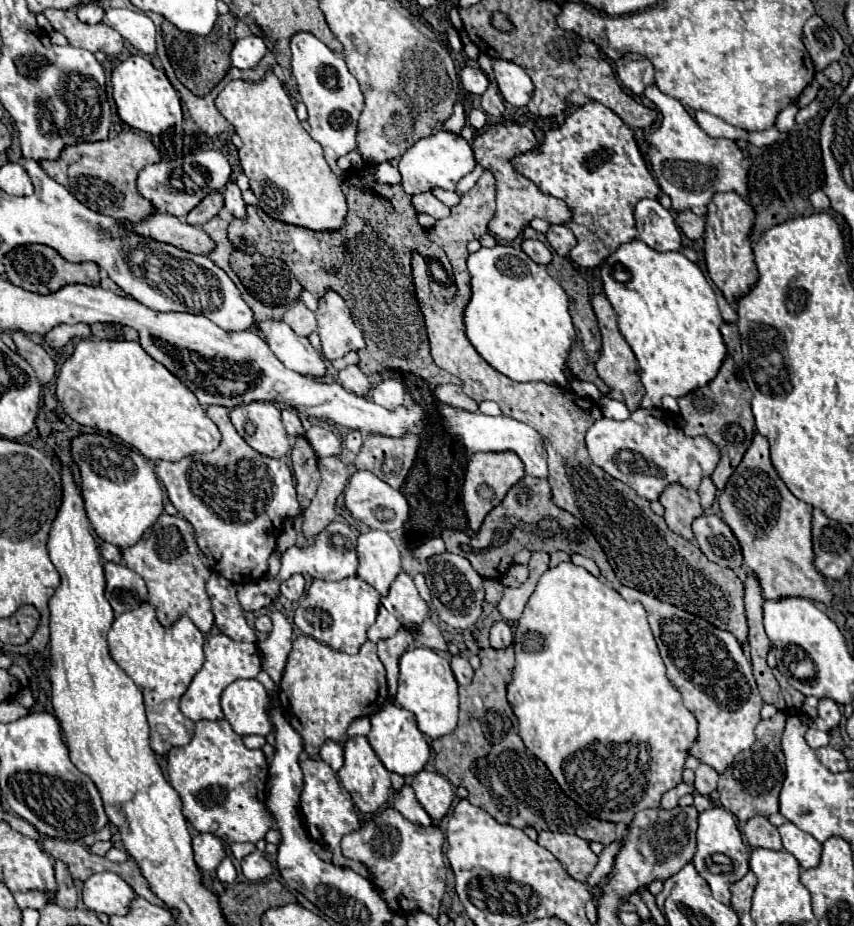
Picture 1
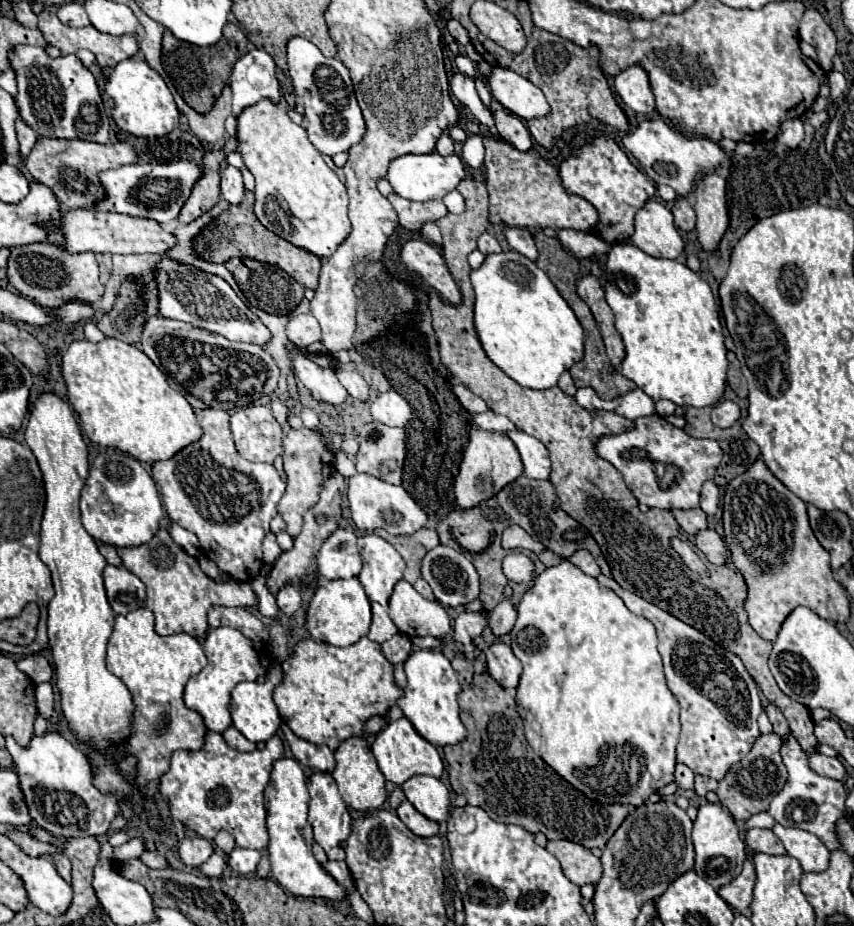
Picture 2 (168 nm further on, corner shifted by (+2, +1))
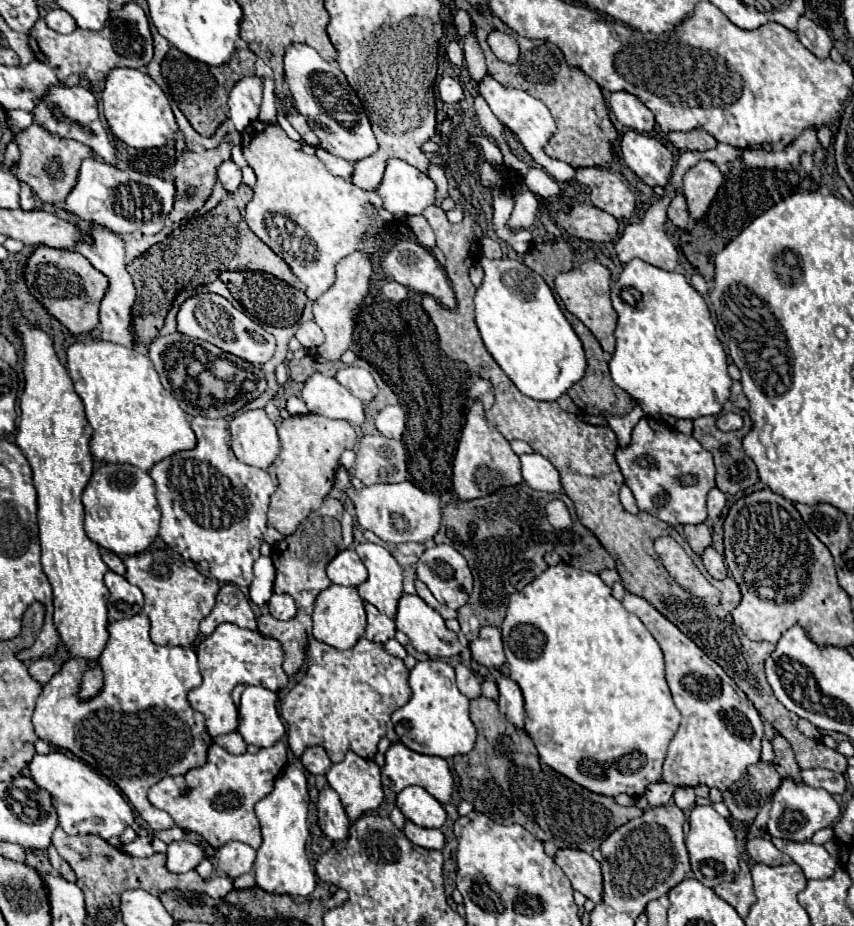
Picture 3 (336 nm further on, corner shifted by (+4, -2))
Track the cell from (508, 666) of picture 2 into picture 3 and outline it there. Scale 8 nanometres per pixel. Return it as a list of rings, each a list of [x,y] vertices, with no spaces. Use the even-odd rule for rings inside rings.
[[[508,676],[498,678],[498,690],[500,690],[500,714],[508,716],[516,728],[524,730],[524,698],[516,682],[512,682]]]

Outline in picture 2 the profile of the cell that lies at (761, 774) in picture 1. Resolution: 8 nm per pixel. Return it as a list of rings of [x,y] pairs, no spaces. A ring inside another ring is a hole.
[[[774,731],[760,735],[754,747],[750,749],[750,753],[742,761],[732,765],[726,777],[720,781],[716,795],[720,799],[720,805],[728,809],[736,821],[746,821],[756,813],[768,811],[772,797],[784,787],[788,773],[780,757],[780,745],[782,745],[782,739]]]

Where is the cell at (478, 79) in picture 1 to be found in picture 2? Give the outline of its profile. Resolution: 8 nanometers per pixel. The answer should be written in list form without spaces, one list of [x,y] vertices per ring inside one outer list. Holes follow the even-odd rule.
[[[456,73],[456,75],[452,77],[452,81],[450,81],[450,89],[452,89],[452,95],[454,95],[460,103],[464,103],[480,123],[484,123],[484,125],[490,129],[490,135],[492,135],[492,137],[498,137],[498,131],[496,131],[496,127],[494,127],[492,113],[490,113],[490,109],[484,107],[482,99],[480,99],[480,95],[478,95],[478,91],[476,91],[474,81],[472,81],[470,77],[462,75],[462,73]]]

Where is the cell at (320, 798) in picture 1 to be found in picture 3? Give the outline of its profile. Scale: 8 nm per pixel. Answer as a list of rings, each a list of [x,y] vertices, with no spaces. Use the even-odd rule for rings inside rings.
[[[326,788],[318,796],[318,826],[332,842],[342,842],[348,838],[350,820],[340,804],[338,794],[332,788]]]

